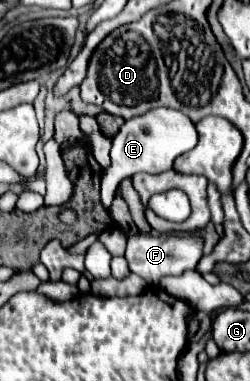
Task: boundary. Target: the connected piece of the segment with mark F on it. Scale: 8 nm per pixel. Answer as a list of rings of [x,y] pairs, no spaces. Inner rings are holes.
[[[131,234],[127,238],[125,258],[131,272],[139,274],[149,286],[157,286],[159,278],[173,274],[179,276],[187,270],[197,270],[199,260],[203,258],[203,236],[201,234]]]

